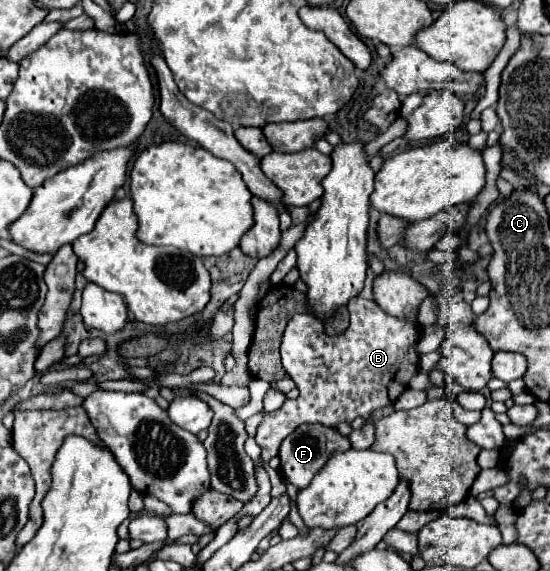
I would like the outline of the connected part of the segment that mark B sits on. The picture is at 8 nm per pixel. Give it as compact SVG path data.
M363 297L351 299L347 303L351 323L341 335L327 335L323 331L323 323L313 315L293 315L287 323L281 343L281 359L285 369L291 377L299 377L299 391L301 395L295 401L285 401L279 411L267 413L257 429L257 445L261 447L261 463L267 463L271 457L277 455L281 441L293 433L303 423L321 423L327 427L337 427L341 421L353 421L361 415L365 421L371 417L371 411L377 407L393 405L397 397L409 389L409 379L417 373L419 355L415 351L417 341L421 339L421 329L413 323L405 323L403 319L395 319L387 315L375 301L367 301Z

